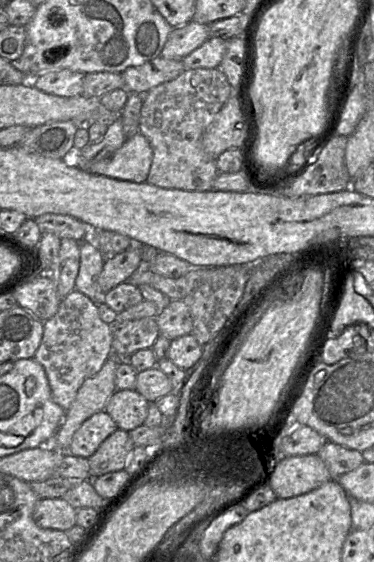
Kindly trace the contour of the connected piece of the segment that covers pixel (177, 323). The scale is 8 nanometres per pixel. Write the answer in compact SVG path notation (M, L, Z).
M172 300L161 314L155 317L155 320L159 328L159 336L162 335L170 341L190 334L193 329L189 307L183 300Z

